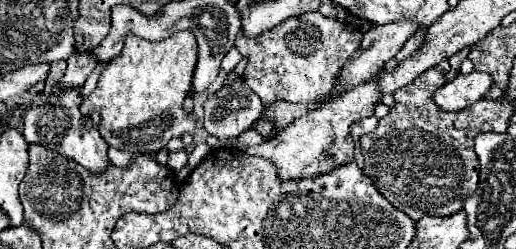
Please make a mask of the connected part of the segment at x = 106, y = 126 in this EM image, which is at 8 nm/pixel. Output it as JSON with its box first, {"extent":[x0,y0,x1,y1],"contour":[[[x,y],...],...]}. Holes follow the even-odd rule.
{"extent":[81,30,197,152],"contour":[[[187,30],[177,32],[161,42],[149,42],[135,34],[125,38],[125,46],[115,60],[101,72],[97,88],[81,102],[83,122],[91,124],[91,114],[99,112],[99,128],[109,146],[119,150],[157,152],[175,136],[193,132],[195,118],[185,114],[181,104],[191,92],[191,76],[197,64],[197,42]],[[131,128],[137,130],[131,130]]]}

